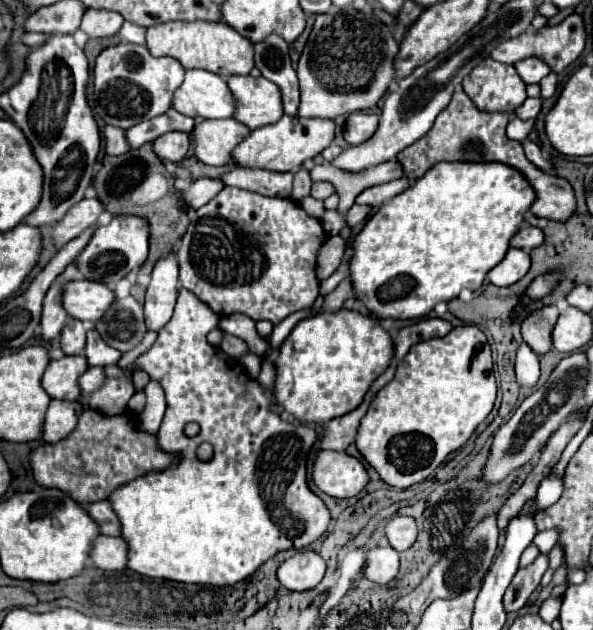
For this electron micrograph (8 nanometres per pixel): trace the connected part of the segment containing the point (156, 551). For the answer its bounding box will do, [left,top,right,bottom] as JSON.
[109,288,331,587]

